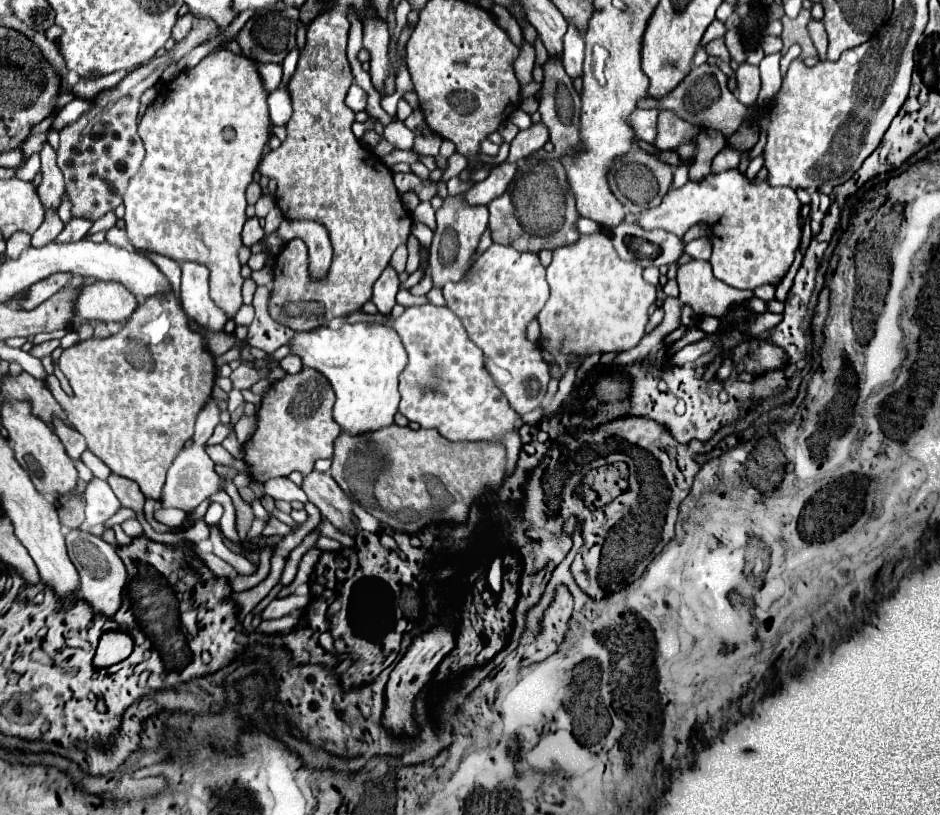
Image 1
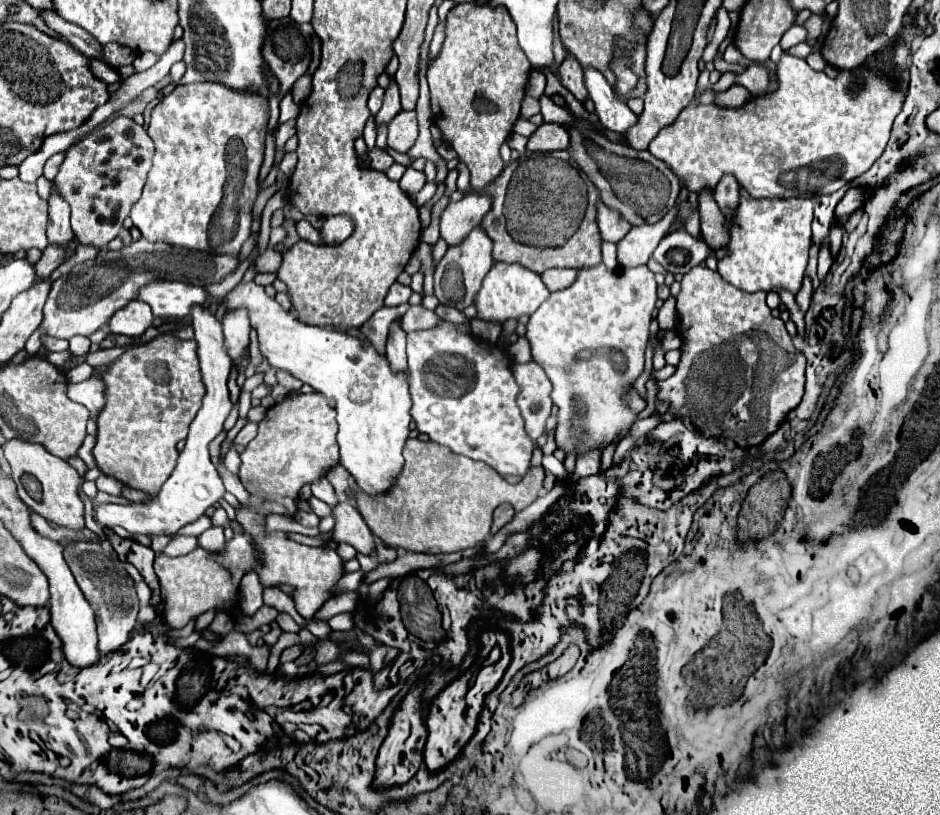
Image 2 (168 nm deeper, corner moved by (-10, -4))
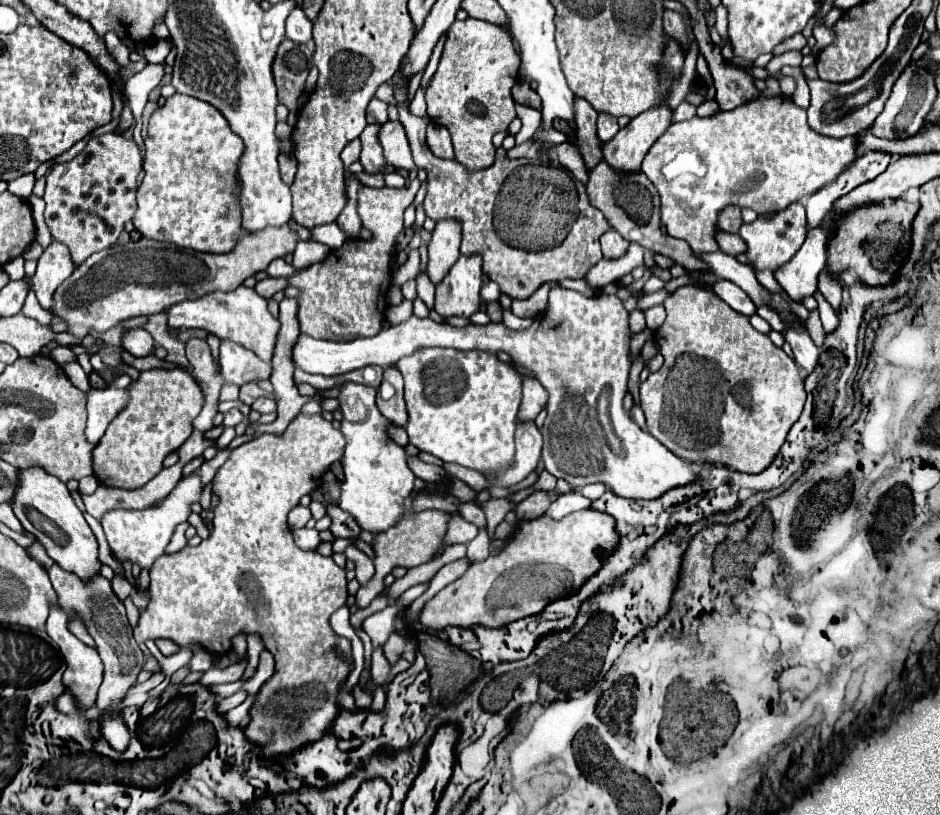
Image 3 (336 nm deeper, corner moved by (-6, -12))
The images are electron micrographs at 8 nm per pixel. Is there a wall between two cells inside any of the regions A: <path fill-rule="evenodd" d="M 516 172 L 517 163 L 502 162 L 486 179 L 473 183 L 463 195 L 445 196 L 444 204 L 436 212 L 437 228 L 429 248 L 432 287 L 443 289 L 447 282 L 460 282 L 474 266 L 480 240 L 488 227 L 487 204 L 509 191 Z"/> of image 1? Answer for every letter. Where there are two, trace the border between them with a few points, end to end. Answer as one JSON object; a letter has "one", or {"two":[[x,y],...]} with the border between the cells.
{"A":{"two":[[463,195],[463,199],[470,205],[486,206]]}}

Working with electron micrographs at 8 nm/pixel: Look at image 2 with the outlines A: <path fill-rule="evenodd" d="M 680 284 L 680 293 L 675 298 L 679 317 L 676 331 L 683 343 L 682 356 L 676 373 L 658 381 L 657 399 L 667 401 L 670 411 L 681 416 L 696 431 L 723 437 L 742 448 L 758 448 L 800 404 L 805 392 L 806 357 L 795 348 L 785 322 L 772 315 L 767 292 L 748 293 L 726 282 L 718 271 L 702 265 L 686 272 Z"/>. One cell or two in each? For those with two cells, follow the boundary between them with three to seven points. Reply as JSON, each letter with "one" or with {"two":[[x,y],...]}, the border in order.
{"A":"one"}

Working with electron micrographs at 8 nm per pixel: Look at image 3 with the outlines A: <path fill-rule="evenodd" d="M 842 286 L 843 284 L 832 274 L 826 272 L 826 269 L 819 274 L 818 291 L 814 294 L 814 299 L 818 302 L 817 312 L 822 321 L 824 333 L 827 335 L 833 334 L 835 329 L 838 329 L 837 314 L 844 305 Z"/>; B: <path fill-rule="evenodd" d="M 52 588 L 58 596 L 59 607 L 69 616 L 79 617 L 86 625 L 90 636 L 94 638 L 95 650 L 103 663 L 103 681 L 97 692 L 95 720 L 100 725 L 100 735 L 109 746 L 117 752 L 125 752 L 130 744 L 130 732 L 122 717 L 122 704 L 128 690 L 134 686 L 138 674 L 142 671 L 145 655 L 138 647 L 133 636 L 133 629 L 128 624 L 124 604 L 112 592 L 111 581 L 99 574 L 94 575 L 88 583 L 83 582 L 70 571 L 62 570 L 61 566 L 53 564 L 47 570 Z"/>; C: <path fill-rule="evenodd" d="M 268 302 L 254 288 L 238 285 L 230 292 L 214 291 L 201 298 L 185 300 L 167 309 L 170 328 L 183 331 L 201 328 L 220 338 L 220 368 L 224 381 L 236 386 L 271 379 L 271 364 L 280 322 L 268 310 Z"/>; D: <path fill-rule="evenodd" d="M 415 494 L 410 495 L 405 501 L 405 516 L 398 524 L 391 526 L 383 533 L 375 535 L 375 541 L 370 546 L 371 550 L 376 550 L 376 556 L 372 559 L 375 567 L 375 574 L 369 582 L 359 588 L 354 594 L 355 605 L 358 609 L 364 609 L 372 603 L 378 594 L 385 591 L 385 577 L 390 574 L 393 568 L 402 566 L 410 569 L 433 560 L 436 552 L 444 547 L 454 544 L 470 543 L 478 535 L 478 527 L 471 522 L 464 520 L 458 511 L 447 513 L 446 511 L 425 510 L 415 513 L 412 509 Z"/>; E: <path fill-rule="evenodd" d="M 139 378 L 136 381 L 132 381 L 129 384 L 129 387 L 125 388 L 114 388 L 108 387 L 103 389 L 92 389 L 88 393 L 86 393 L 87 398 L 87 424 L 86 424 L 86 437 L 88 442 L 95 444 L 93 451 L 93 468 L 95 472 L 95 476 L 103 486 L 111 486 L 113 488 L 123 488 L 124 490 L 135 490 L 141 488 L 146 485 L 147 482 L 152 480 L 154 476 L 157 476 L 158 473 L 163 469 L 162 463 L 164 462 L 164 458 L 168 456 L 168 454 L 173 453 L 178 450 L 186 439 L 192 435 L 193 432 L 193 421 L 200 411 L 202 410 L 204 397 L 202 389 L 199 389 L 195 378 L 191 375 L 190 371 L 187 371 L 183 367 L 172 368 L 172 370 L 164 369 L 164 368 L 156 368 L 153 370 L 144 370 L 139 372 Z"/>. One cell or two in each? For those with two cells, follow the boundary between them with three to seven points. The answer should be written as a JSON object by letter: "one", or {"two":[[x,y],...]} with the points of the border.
{"A":{"two":[[818,290],[826,302],[836,314]]},"B":"one","C":{"two":[[222,340],[227,338],[243,345],[263,361],[270,362]]},"D":{"two":[[451,513],[441,537],[441,542],[444,546]]},"E":{"two":[[129,387],[129,400],[109,422],[97,444]]}}

